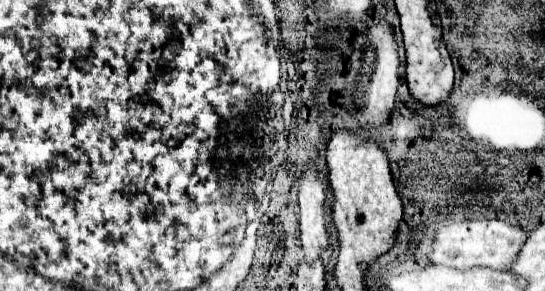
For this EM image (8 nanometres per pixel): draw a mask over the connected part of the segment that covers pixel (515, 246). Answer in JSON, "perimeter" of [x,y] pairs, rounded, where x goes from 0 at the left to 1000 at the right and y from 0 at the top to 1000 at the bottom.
{"perimeter":[[[870,753],[870,759],[826,759],[818,780],[800,794],[796,828],[789,835],[785,890],[796,911],[822,911],[840,924],[866,924],[866,918],[899,918],[932,931],[936,897],[950,876],[965,828],[965,801],[928,759],[914,753]]]}

